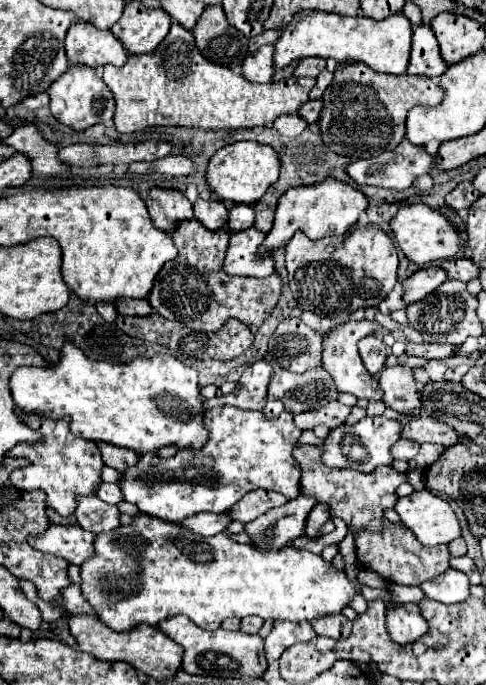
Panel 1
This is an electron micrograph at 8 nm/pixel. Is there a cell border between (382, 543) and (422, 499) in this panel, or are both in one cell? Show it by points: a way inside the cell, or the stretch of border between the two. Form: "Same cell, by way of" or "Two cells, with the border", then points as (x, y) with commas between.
Two cells, with the border (402, 523), (409, 530), (411, 530), (411, 532), (413, 532), (413, 534), (425, 546), (433, 547), (438, 545), (448, 545)

